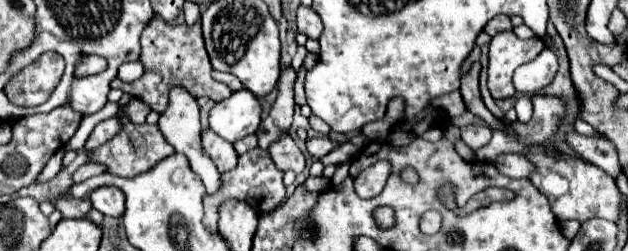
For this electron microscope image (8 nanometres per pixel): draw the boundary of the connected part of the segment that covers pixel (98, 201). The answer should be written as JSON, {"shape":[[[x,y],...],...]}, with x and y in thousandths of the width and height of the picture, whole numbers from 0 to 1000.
{"shape":[[[156,745],[143,769],[143,809],[162,857],[191,865],[197,849],[197,769],[188,745]]]}

